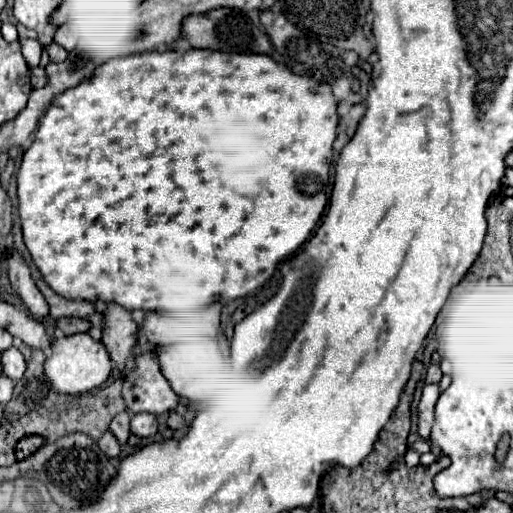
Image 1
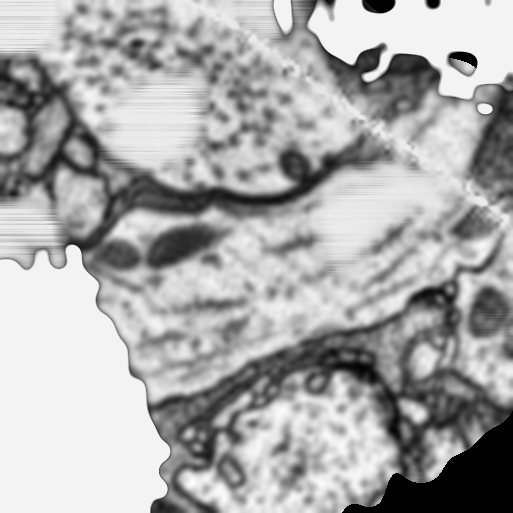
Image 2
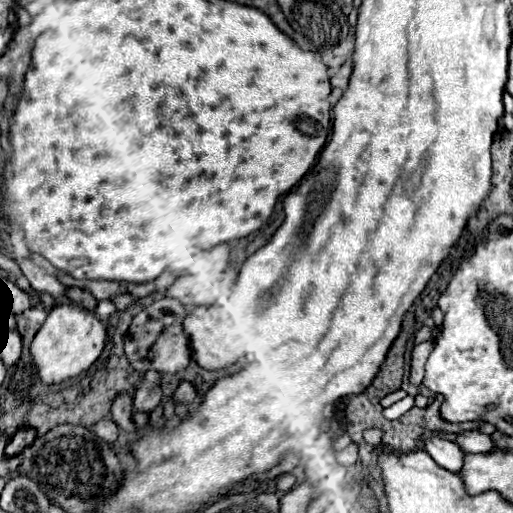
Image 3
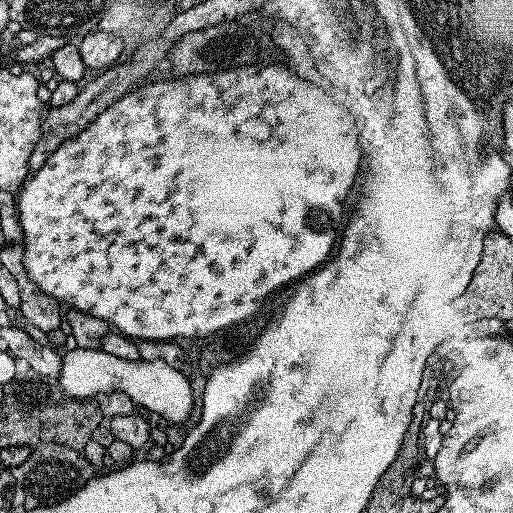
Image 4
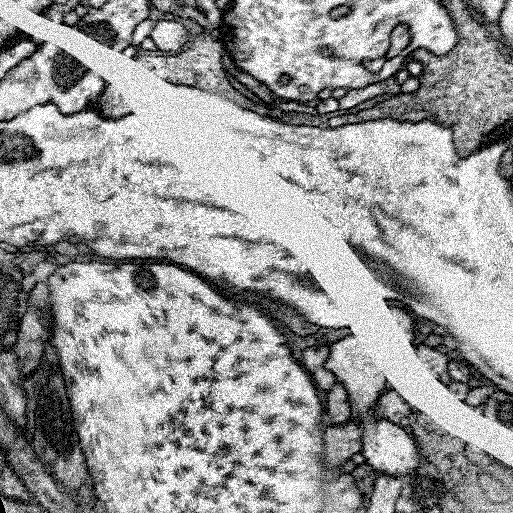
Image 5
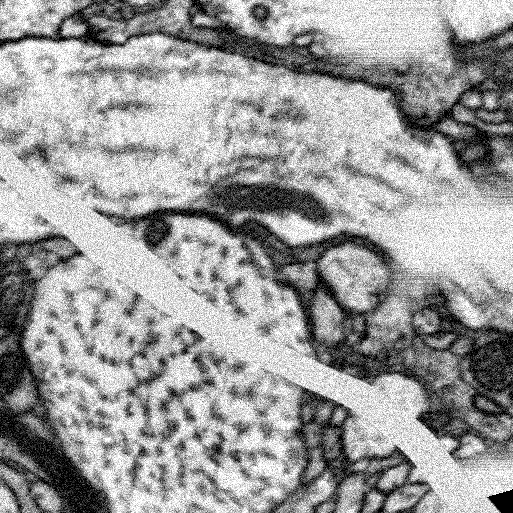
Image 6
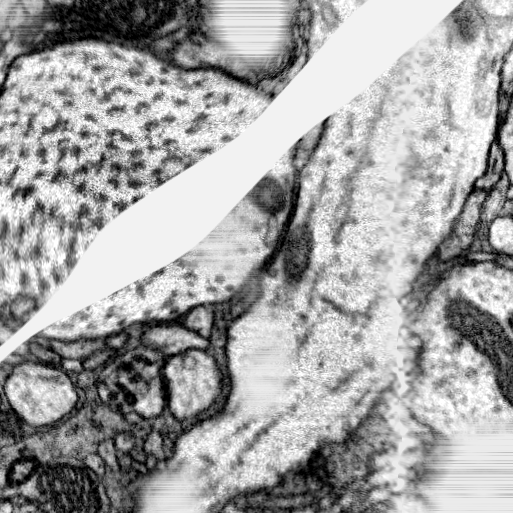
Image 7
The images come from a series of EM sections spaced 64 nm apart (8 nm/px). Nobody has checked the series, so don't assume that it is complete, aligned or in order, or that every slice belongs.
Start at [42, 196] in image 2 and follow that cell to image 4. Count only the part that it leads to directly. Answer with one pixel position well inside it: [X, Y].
[133, 430]

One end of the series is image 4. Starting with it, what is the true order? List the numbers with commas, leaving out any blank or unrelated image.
4, 5, 2, 1, 6, 3, 7

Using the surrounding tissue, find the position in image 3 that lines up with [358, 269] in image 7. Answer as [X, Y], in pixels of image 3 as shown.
[387, 194]

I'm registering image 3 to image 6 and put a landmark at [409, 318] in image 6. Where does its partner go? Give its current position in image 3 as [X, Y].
[156, 373]

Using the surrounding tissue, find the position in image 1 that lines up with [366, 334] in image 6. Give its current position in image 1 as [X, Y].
[150, 363]

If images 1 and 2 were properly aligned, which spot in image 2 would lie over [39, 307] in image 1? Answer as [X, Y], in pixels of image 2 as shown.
[6, 62]

